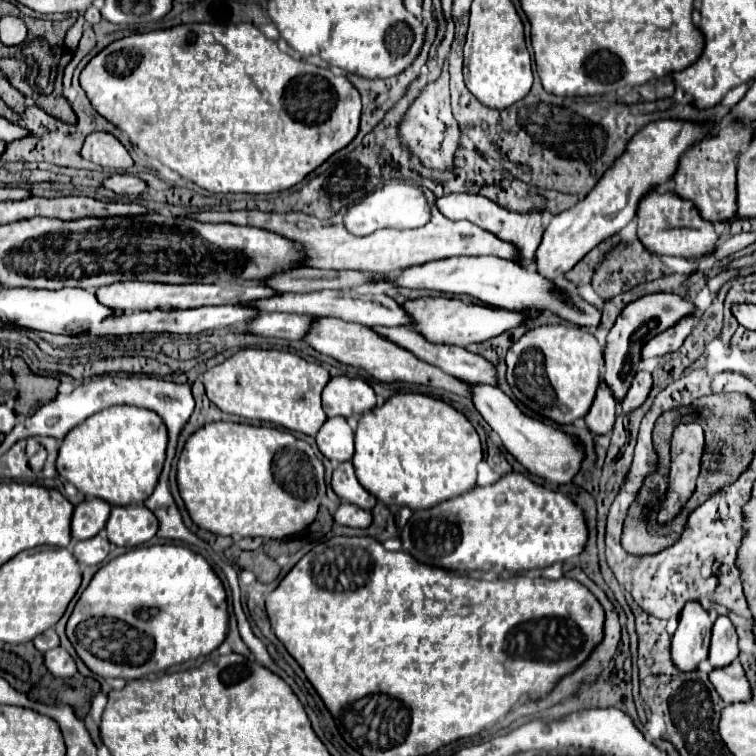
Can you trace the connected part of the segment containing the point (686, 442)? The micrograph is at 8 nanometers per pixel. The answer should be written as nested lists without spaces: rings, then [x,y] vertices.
[[[697,422],[679,423],[672,436],[672,466],[670,482],[658,520],[666,522],[676,516],[694,492],[700,474],[700,458],[704,448],[704,432]]]

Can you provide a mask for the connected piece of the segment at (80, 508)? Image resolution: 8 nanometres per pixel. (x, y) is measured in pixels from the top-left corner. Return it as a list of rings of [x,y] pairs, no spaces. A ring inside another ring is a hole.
[[[88,498],[80,502],[74,510],[72,516],[72,538],[78,540],[88,540],[90,536],[96,536],[108,520],[110,514],[110,504],[98,498]]]

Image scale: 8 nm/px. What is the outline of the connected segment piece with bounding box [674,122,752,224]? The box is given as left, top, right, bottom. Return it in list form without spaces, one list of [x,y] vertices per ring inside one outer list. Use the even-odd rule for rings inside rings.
[[[728,124],[724,130],[720,130],[718,136],[700,142],[698,146],[690,148],[686,156],[682,156],[678,172],[674,176],[674,192],[696,204],[696,210],[700,212],[702,218],[708,222],[730,222],[734,220],[738,208],[736,208],[736,166],[732,162],[734,154],[740,152],[742,146],[750,142],[750,126],[738,126],[738,124]]]

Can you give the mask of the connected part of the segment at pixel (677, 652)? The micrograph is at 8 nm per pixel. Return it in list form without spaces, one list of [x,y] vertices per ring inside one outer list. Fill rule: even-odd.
[[[692,600],[680,612],[678,628],[672,636],[672,660],[682,672],[698,668],[698,662],[708,658],[712,620],[708,610]]]

